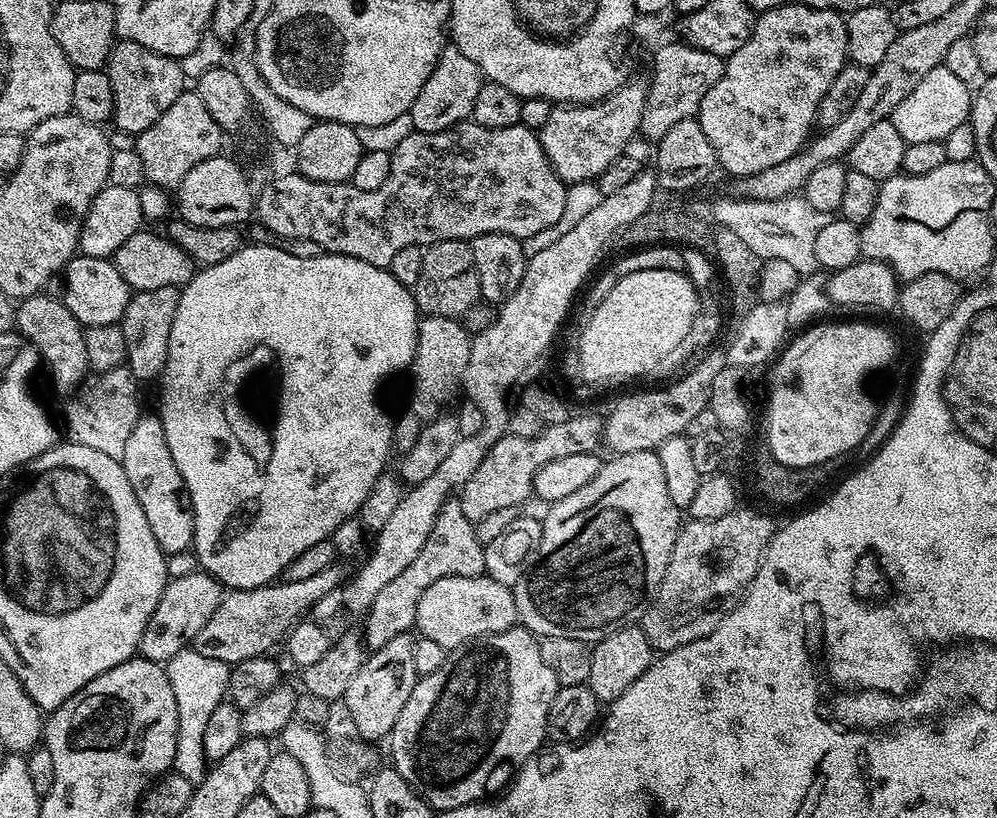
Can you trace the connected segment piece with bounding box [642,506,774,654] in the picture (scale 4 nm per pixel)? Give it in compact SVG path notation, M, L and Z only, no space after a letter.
M744 506L726 514L726 518L689 519L681 527L660 589L652 597L652 603L648 605L648 610L642 617L646 638L657 653L663 654L678 646L686 646L686 642L694 642L699 636L709 636L718 626L718 622L722 622L722 618L736 608L743 600L752 579L756 577L760 559L764 557L764 551L772 540L773 531L774 523L772 524L770 517Z

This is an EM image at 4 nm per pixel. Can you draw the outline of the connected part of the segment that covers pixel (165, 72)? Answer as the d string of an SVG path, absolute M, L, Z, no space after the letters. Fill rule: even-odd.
M117 39L106 65L110 90L114 98L111 123L120 132L139 134L154 126L174 101L186 91L186 77L179 59L166 54L154 54L138 42Z

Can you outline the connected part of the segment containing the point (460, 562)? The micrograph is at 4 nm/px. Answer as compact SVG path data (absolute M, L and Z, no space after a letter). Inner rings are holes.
M450 498L442 506L434 522L434 530L430 530L430 538L426 538L426 546L422 546L418 558L414 558L414 562L410 562L410 566L406 566L406 570L402 570L398 578L393 578L369 606L362 620L363 643L369 649L381 648L386 646L386 642L390 642L390 638L398 638L400 632L411 633L416 623L418 598L426 590L426 586L434 586L438 578L474 578L483 575L484 544L478 542L476 525L473 520L466 518L466 514L462 514L459 499Z

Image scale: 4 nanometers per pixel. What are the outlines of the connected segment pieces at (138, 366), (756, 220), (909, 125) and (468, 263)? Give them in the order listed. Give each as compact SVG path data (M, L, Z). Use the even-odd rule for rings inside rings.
M161 286L159 290L133 292L119 326L126 337L126 367L141 382L159 381L166 366L166 354L170 354L170 329L174 326L174 314L178 310L180 288Z
M800 194L781 200L731 199L720 200L713 206L712 212L717 220L715 223L726 230L734 230L734 234L738 234L738 238L742 238L742 242L746 242L746 246L750 246L750 250L754 250L761 261L812 260L814 238L818 238L818 230L826 226L830 219L829 213L814 210L814 206L810 206L810 202L806 202Z
M943 66L930 70L914 91L898 105L892 115L892 125L898 134L902 134L905 144L914 142L934 142L944 140L958 126L962 126L969 119L972 111L972 98L974 92L969 84L962 82L951 70Z
M443 240L437 244L430 244L424 248L424 257L422 258L422 275L418 277L414 289L416 298L416 307L424 316L441 316L442 318L464 318L464 315L475 306L476 303L481 303L482 297L480 295L480 283L478 282L478 270L474 266L474 254L472 253L471 243L467 240Z

